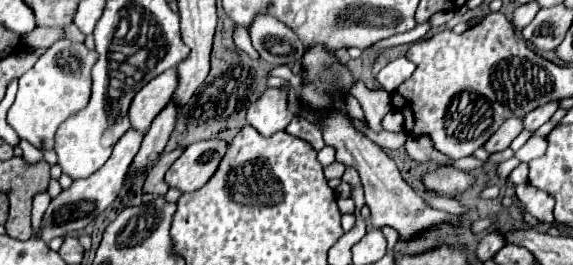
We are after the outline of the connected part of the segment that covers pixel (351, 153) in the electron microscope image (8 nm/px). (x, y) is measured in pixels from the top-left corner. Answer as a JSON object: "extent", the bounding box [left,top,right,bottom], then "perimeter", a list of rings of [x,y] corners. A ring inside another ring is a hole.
{"extent":[320,112,464,240],"perimeter":[[[332,112],[330,116],[320,120],[322,126],[322,136],[326,146],[332,146],[336,150],[336,162],[344,166],[352,166],[358,170],[360,180],[364,184],[364,196],[366,196],[366,206],[370,208],[372,216],[372,226],[390,226],[394,228],[402,240],[412,240],[414,236],[438,226],[438,224],[452,224],[452,226],[462,226],[464,218],[462,216],[452,216],[448,212],[436,210],[430,204],[422,200],[400,176],[400,170],[380,146],[370,142],[366,136],[356,132],[352,126],[352,118],[346,112]]]}

